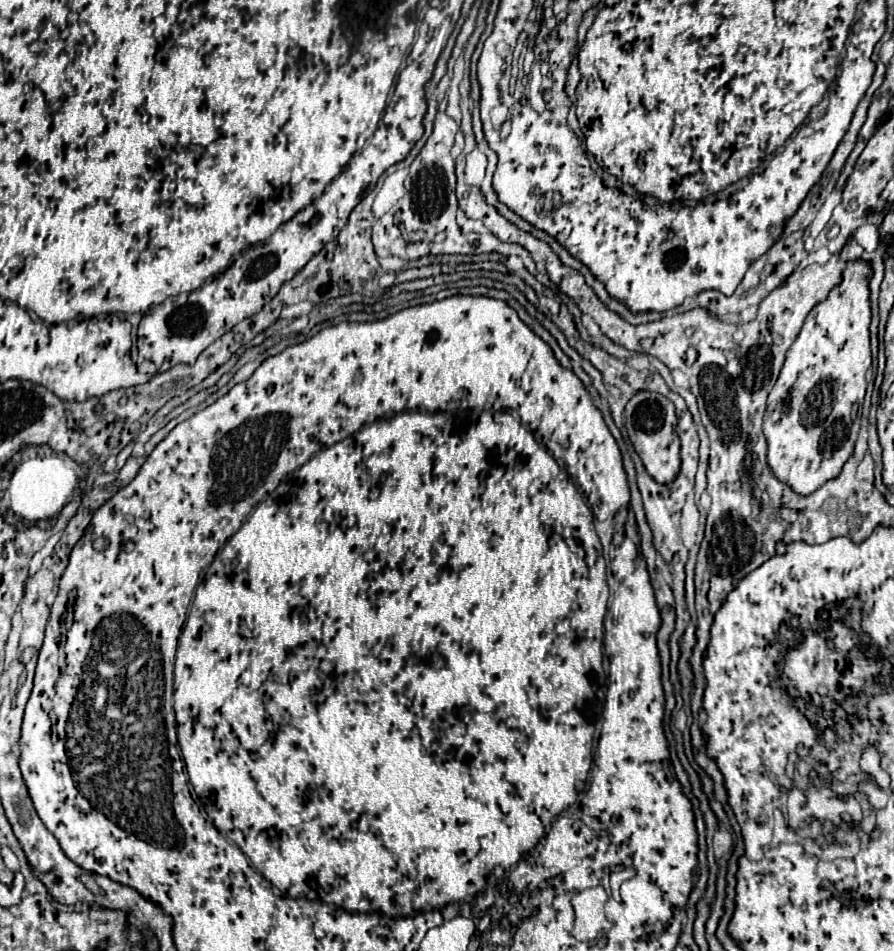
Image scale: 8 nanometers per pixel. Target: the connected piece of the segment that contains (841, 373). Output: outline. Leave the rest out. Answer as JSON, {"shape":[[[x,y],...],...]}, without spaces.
{"shape":[[[854,260],[846,266],[842,282],[808,314],[796,342],[786,352],[786,362],[772,388],[764,416],[764,436],[768,442],[768,466],[770,472],[788,484],[796,494],[808,496],[828,480],[836,478],[854,452],[858,436],[856,422],[862,414],[862,402],[866,394],[866,372],[872,364],[870,356],[870,290],[868,290],[868,264]]]}

